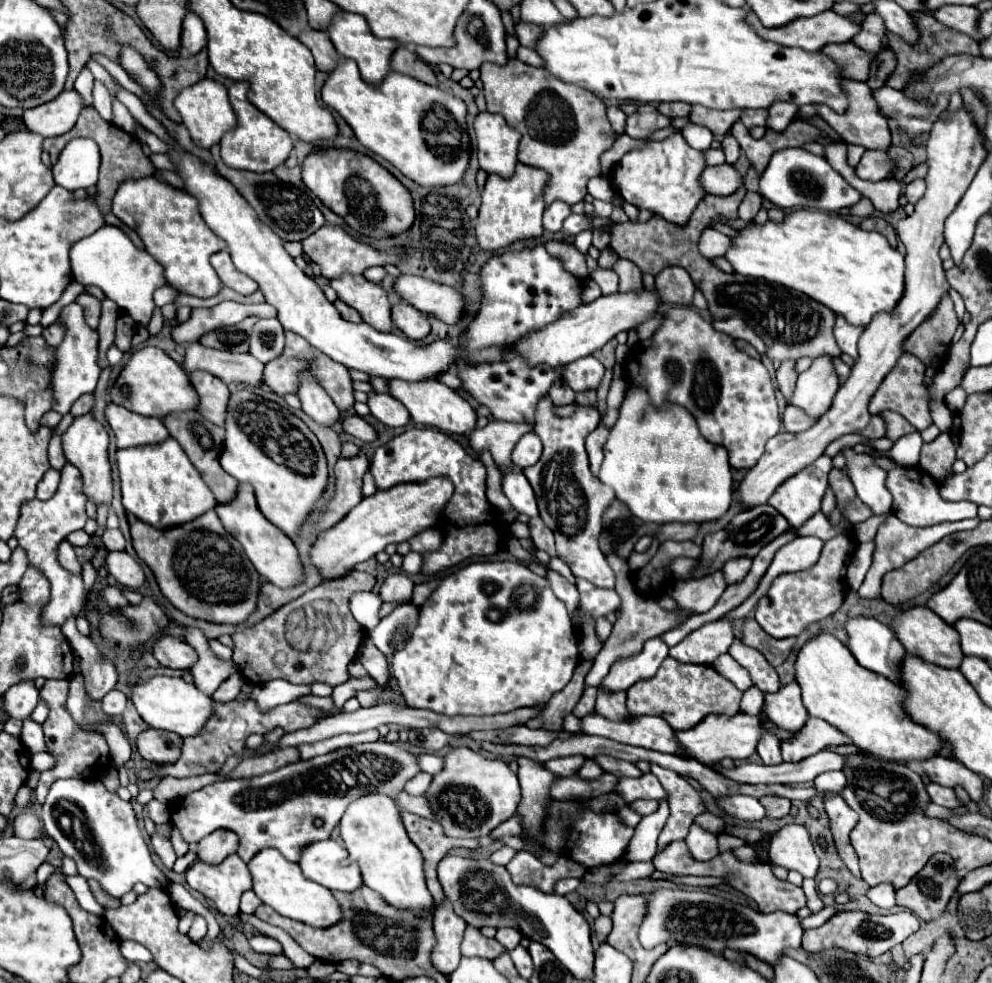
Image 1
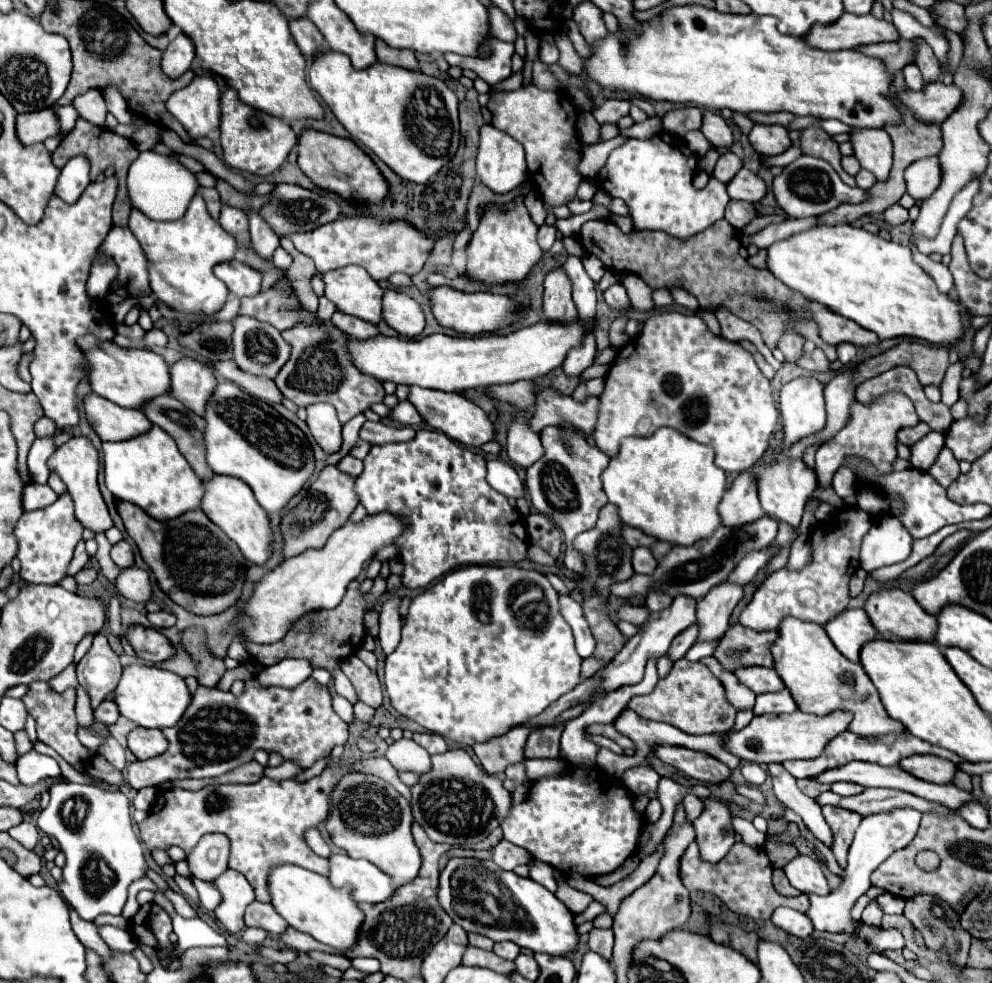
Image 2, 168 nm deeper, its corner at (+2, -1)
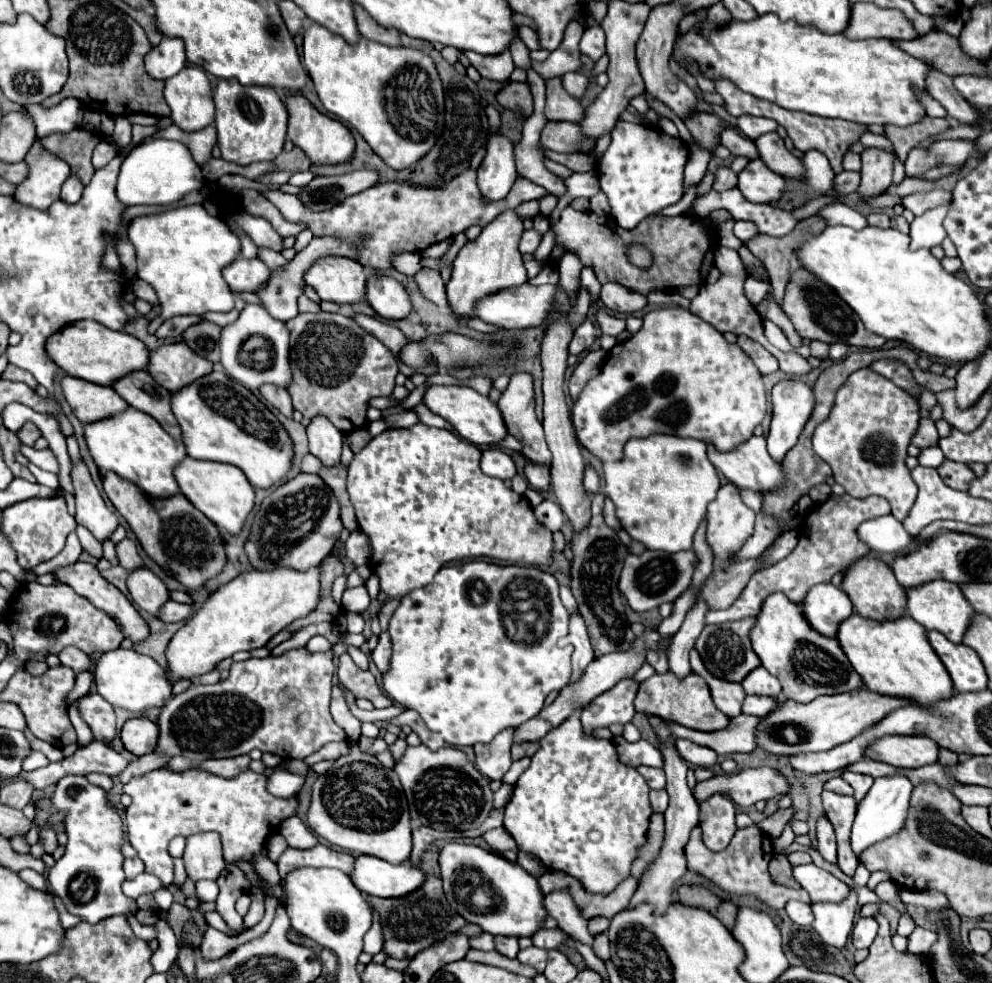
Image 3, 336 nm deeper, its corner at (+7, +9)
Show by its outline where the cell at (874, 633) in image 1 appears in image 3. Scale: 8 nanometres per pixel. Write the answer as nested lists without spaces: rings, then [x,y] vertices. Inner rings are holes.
[[[831,583],[813,585],[807,591],[807,599],[803,599],[801,607],[811,627],[827,637],[835,637],[839,621],[853,613],[853,605],[847,593]]]

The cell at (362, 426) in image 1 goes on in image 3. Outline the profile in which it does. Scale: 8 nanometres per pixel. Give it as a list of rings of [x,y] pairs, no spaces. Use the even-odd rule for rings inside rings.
[[[403,409],[401,413],[389,413],[389,415],[385,415],[385,419],[391,427],[411,427],[411,425],[419,423],[419,417],[413,409]]]

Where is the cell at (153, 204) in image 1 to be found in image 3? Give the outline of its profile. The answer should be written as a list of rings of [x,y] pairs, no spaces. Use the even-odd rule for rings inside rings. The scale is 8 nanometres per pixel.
[[[203,205],[135,217],[129,225],[129,241],[137,249],[137,275],[155,289],[163,319],[209,311],[227,313],[233,309],[233,293],[255,293],[271,277],[263,261],[239,257],[239,237],[219,217],[209,215]]]

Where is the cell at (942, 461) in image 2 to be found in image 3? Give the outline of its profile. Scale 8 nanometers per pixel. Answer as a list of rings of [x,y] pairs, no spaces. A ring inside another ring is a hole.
[[[945,461],[939,469],[939,475],[943,477],[943,481],[957,491],[967,491],[971,481],[975,479],[975,473],[969,469],[969,465],[963,463],[953,463],[953,461]]]

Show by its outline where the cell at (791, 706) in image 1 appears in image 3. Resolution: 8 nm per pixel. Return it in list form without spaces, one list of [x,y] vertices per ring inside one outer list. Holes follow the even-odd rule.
[[[753,695],[753,697],[745,697],[743,707],[741,707],[741,713],[763,717],[763,715],[767,715],[775,705],[777,705],[777,699],[773,699],[773,697],[757,697],[757,695]]]

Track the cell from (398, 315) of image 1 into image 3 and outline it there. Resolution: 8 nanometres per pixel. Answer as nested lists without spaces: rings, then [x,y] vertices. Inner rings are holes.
[[[371,275],[367,279],[367,303],[385,319],[405,319],[411,313],[411,301],[403,285],[391,277]]]

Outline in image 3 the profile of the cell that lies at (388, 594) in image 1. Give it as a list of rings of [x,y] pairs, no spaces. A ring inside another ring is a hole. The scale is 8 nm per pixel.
[[[381,633],[379,645],[377,645],[375,651],[371,653],[371,659],[373,659],[373,663],[377,665],[377,669],[379,669],[381,673],[387,673],[389,661],[391,661],[391,641],[389,641],[389,635],[387,635],[387,633]]]

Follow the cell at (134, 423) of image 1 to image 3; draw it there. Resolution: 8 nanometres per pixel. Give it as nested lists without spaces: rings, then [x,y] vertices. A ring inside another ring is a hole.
[[[63,377],[61,389],[65,401],[71,405],[75,417],[87,425],[127,409],[127,403],[107,385],[95,385],[89,381],[81,381],[77,377]]]

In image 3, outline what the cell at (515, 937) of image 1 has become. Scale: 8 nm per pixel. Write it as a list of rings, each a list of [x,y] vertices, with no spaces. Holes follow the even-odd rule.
[[[495,937],[495,949],[499,953],[503,953],[505,957],[511,957],[515,959],[517,957],[517,951],[519,951],[519,945],[517,945],[517,937]]]

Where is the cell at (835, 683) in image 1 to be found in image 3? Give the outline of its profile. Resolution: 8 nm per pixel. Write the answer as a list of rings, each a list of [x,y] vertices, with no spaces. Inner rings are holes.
[[[773,593],[763,601],[749,637],[761,665],[779,679],[787,699],[807,703],[817,697],[817,691],[845,693],[863,687],[863,681],[859,681],[859,675],[849,665],[839,643],[833,637],[823,637],[811,629],[801,607],[791,603],[783,593]]]

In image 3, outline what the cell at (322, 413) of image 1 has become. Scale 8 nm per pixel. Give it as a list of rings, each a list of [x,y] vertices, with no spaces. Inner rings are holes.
[[[325,417],[311,419],[311,425],[307,427],[309,437],[309,453],[315,455],[323,467],[333,467],[341,461],[341,449],[343,449],[343,433],[331,425]]]

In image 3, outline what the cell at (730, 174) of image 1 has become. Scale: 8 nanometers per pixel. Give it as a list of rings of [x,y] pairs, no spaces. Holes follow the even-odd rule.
[[[755,159],[739,173],[739,191],[749,201],[775,203],[787,193],[787,181],[767,169],[761,159]]]

